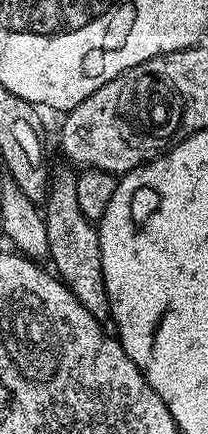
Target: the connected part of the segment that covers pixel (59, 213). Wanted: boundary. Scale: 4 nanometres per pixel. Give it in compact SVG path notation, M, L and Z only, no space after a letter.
M65 171L56 175L50 182L45 202L43 222L45 223L45 235L49 235L49 261L52 261L54 272L57 274L63 286L75 296L77 303L89 311L100 323L106 322L111 316L111 304L109 295L105 291L105 275L101 267L101 243L99 242L98 228L85 215L81 215L81 207L77 203L76 174Z

